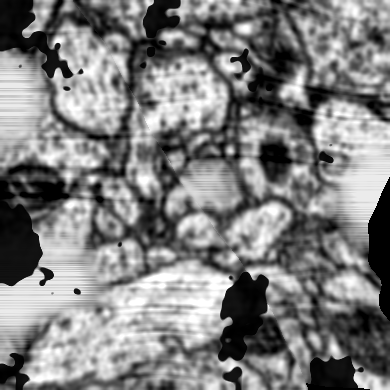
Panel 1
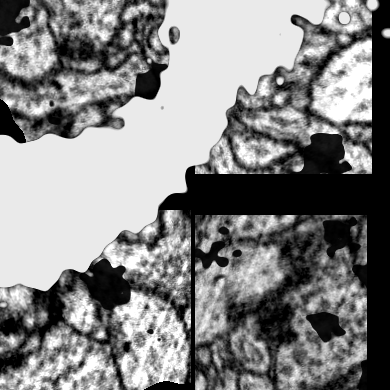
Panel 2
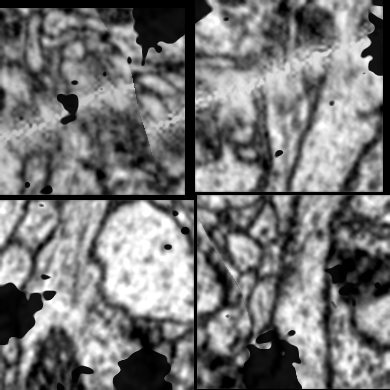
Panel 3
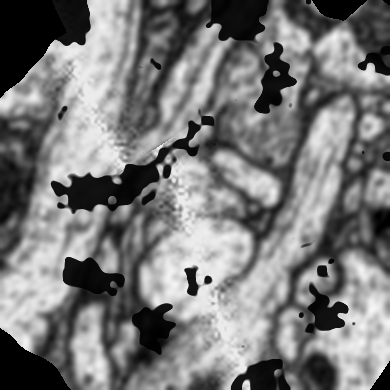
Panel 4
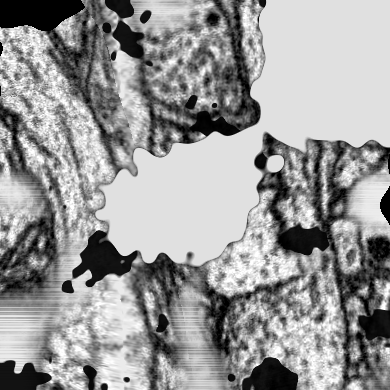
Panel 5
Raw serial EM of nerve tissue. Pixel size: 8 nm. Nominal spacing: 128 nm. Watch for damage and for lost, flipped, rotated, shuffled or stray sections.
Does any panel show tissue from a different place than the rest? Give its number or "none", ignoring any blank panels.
none

